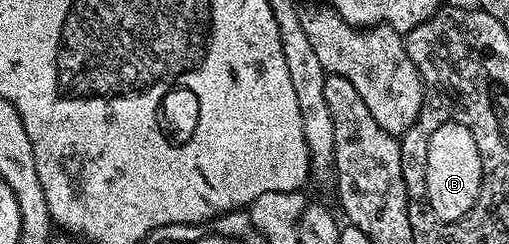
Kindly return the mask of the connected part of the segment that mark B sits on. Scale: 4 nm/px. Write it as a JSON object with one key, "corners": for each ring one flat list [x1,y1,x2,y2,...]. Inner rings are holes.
{"corners":[[453,121,440,124,428,140,424,163,426,166,424,197,432,210,430,211,432,217,444,224,460,221,475,205,482,184,482,162,479,148,469,128]]}

